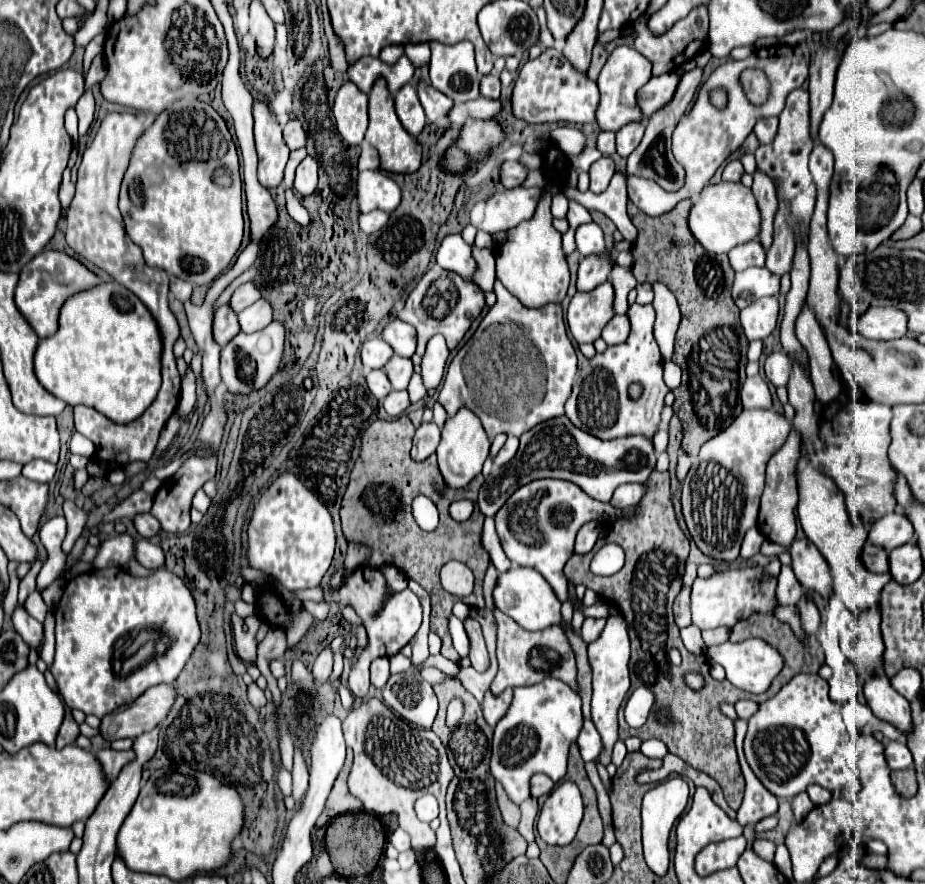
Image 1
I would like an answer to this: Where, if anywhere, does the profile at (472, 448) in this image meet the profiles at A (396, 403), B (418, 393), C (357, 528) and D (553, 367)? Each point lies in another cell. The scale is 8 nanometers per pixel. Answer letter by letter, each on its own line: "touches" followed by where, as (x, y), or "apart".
A: apart
B: apart
C: touches (471, 481)
D: touches (477, 416)

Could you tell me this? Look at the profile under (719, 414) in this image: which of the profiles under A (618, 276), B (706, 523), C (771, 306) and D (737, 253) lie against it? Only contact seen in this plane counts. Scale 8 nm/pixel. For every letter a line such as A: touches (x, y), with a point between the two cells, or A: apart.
A: touches (633, 275)
B: touches (718, 434)
C: touches (742, 326)
D: touches (729, 263)

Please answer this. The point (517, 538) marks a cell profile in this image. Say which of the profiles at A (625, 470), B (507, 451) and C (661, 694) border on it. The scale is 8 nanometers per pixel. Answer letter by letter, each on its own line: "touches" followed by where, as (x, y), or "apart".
A: touches (553, 478)
B: apart
C: touches (564, 571)

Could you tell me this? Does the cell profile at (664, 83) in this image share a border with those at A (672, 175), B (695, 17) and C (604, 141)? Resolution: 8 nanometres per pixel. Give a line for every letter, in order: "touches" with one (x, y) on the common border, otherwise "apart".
A: touches (669, 99)
B: touches (664, 72)
C: apart

